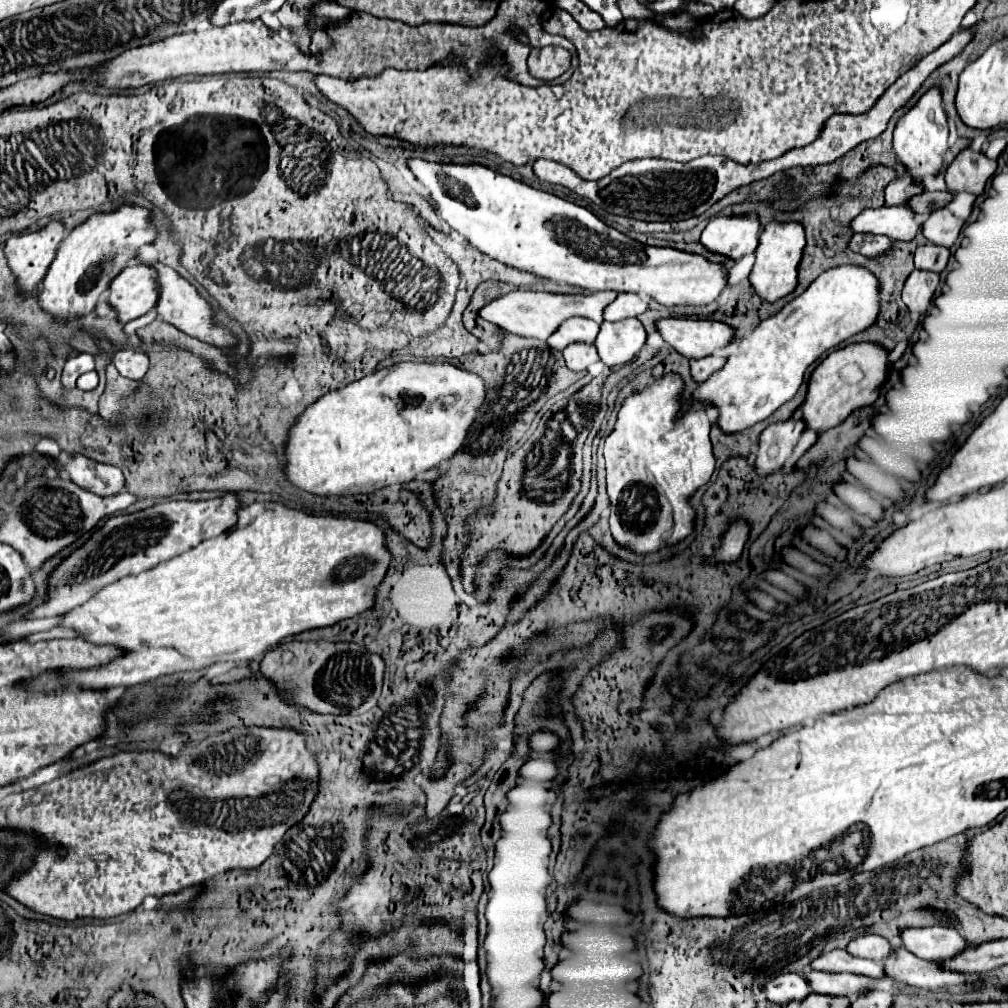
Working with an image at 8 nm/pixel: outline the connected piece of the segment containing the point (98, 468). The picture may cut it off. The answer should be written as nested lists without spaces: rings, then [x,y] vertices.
[[[69,456],[63,468],[77,486],[89,490],[95,496],[109,498],[125,490],[125,476],[115,466],[85,460],[85,456]]]

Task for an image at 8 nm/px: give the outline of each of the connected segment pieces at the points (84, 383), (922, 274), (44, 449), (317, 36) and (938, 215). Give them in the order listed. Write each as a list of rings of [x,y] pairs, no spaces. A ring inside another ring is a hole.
[[[89,372],[89,374],[82,374],[76,381],[77,388],[89,391],[93,390],[99,384],[99,376],[97,372]]]
[[[927,270],[911,272],[903,288],[903,302],[907,304],[913,316],[921,316],[929,308],[937,284],[939,284],[937,272],[927,272]]]
[[[51,437],[42,438],[34,448],[34,452],[39,456],[51,458],[51,460],[59,460],[61,450],[55,439]]]
[[[317,30],[317,32],[313,34],[313,42],[311,42],[309,50],[311,50],[313,54],[317,54],[317,52],[321,52],[321,48],[327,48],[327,46],[329,46],[329,36],[327,36],[327,32],[325,32],[325,30]]]
[[[947,208],[931,212],[923,224],[923,234],[931,244],[953,246],[963,228],[963,220],[955,218]]]

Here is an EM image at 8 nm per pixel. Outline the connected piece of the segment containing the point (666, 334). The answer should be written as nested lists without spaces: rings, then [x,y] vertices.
[[[659,318],[655,328],[661,338],[685,358],[703,358],[725,348],[733,338],[733,328],[713,320]]]

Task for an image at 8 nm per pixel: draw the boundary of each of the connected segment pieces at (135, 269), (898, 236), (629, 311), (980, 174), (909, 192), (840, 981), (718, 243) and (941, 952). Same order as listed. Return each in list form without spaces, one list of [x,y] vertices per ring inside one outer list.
[[[133,264],[111,284],[109,302],[121,322],[147,314],[159,300],[157,270],[147,264]]]
[[[873,208],[863,210],[851,224],[855,232],[871,232],[871,234],[883,234],[891,240],[913,240],[921,228],[921,220],[915,216],[915,212],[905,208]]]
[[[617,294],[617,298],[603,310],[607,322],[619,322],[625,318],[635,318],[647,310],[647,302],[639,294]]]
[[[965,148],[945,170],[947,188],[959,188],[949,192],[971,192],[975,196],[981,196],[995,168],[995,160],[989,160],[985,154],[971,152],[969,148]]]
[[[909,176],[905,180],[893,180],[885,188],[885,206],[905,206],[911,196],[921,194],[923,188],[917,188]]]
[[[805,972],[803,978],[807,980],[811,992],[815,994],[829,994],[829,996],[847,996],[849,1000],[857,996],[857,992],[865,992],[871,988],[871,980],[865,976],[853,974],[829,974],[829,972]]]
[[[719,216],[709,220],[701,244],[719,256],[739,260],[753,254],[759,244],[759,222],[755,216]]]
[[[951,926],[929,928],[905,928],[901,930],[903,946],[923,960],[941,960],[955,956],[965,948],[965,940]]]

